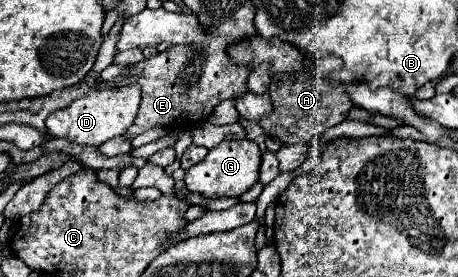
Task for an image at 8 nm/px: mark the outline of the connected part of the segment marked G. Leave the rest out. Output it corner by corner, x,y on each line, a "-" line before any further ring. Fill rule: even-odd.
244,138
244,140
228,140
218,146
214,146
208,156
186,170
184,182
190,192
198,192
208,198
220,198
220,196
240,196
246,190
250,190
258,182
260,172
260,148
256,142

